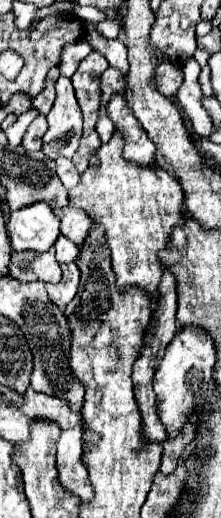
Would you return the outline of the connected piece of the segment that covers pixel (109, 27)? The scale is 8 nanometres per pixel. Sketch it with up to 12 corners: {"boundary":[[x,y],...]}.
{"boundary":[[117,20],[85,24],[87,32],[97,30],[105,38],[119,36],[121,24]]}

